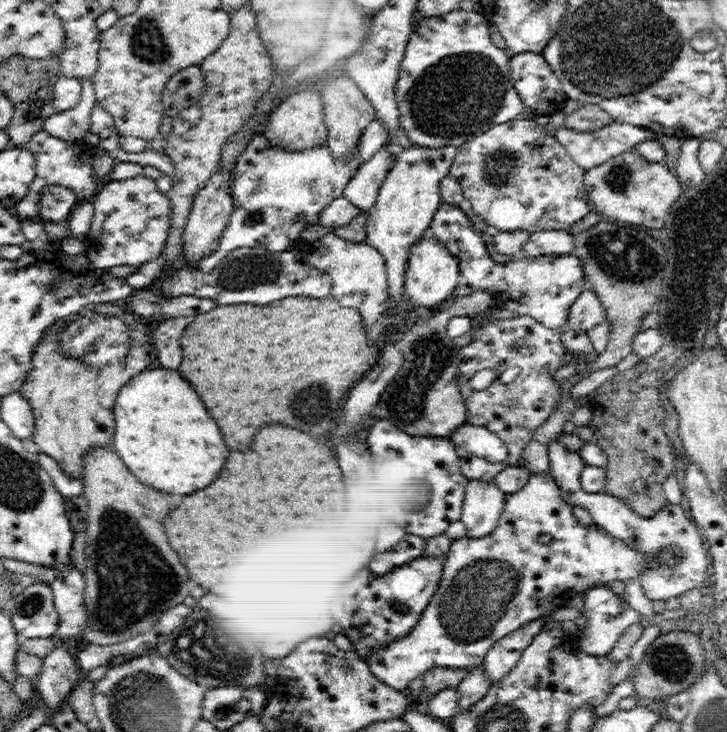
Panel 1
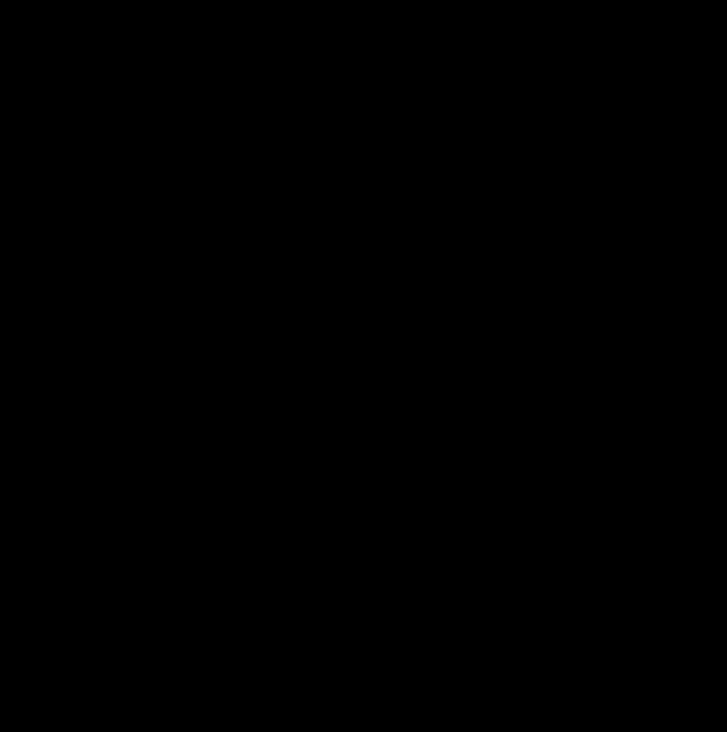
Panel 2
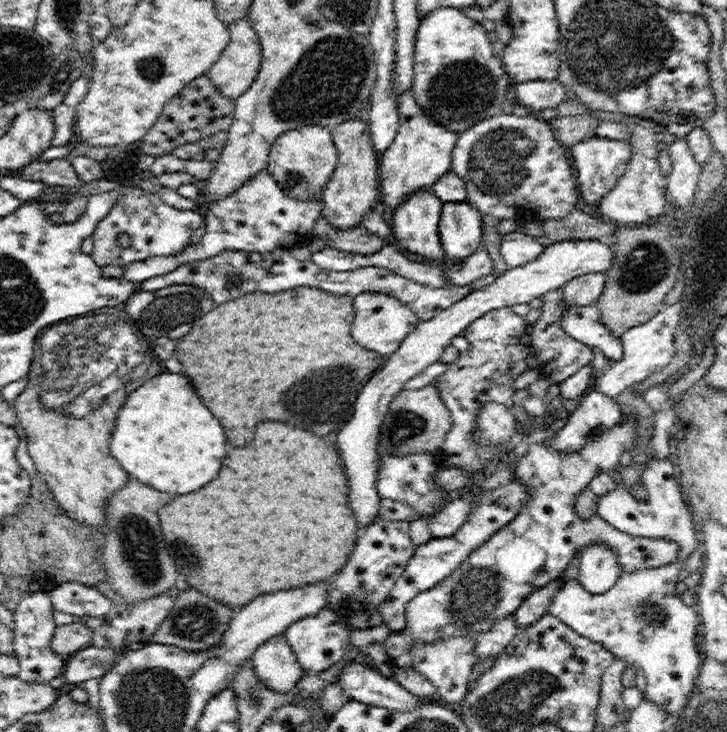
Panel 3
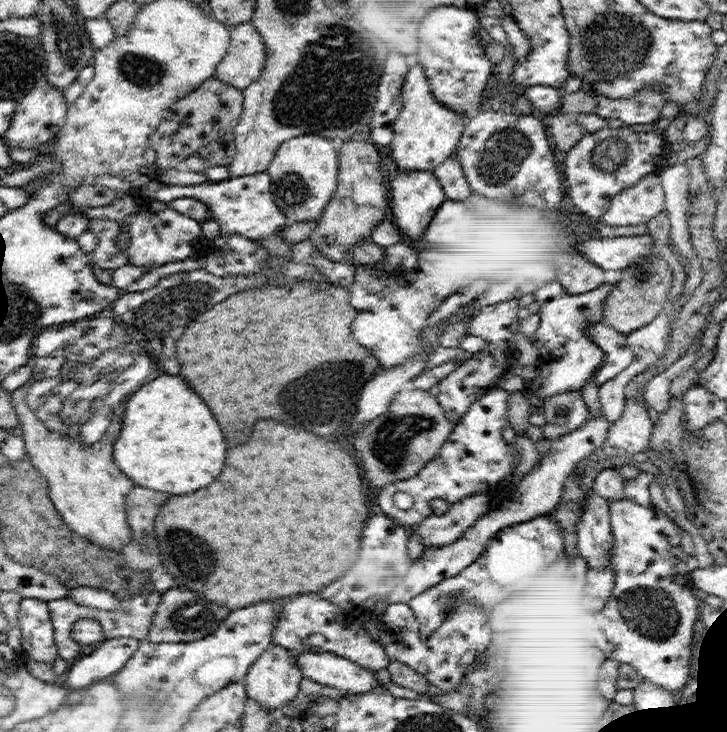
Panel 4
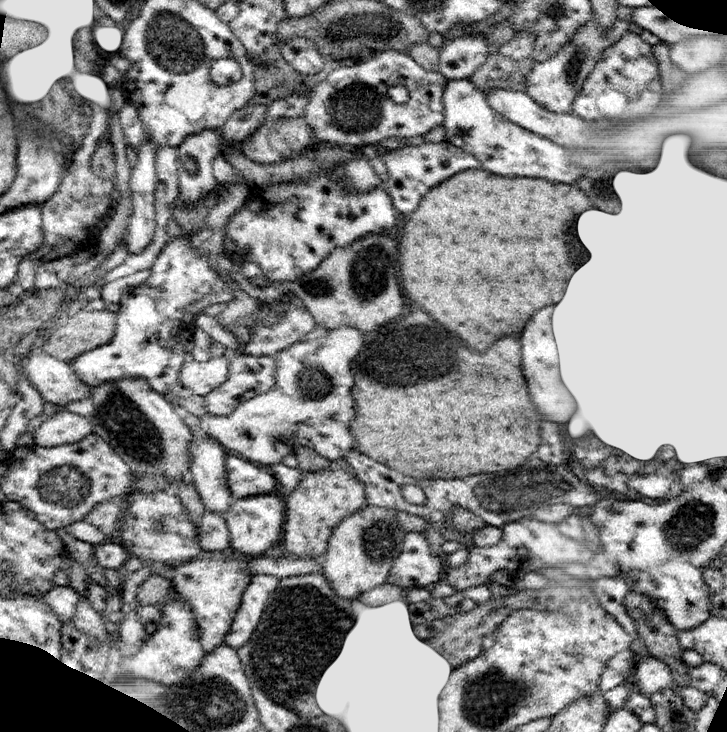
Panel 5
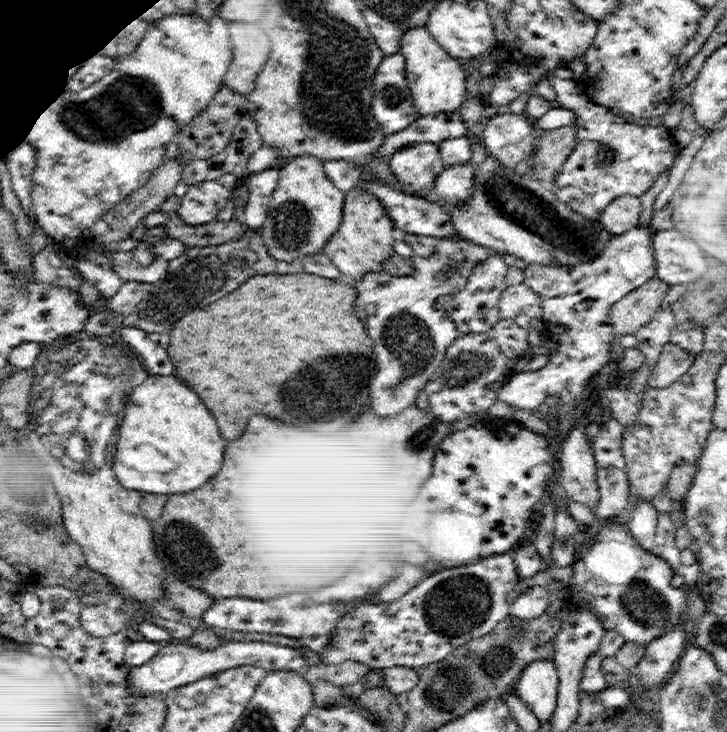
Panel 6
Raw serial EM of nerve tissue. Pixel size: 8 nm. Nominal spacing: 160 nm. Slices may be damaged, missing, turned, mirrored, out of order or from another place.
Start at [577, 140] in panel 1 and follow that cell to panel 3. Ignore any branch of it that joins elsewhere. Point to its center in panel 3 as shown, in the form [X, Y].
[599, 162]

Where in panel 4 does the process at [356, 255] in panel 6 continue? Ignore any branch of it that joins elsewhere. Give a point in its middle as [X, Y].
[362, 201]

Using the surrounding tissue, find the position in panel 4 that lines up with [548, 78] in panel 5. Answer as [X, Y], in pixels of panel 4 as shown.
[283, 698]

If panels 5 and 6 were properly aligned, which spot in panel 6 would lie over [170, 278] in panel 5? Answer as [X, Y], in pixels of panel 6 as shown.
[575, 386]

